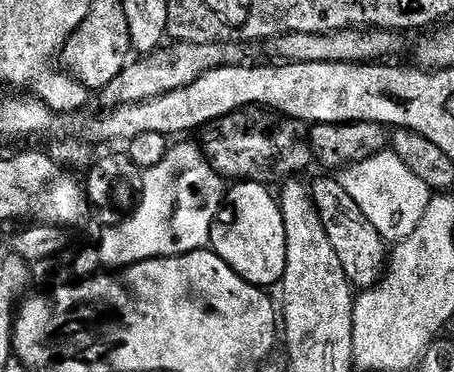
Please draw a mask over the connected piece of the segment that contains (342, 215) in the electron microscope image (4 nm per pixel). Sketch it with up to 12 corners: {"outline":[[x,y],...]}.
{"outline":[[333,176],[311,189],[350,286],[372,290],[387,243]]}

